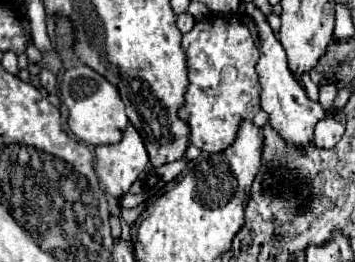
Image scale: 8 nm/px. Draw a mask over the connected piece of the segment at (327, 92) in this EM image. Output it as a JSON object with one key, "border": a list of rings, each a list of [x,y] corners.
{"border":[[[323,83],[321,89],[319,89],[319,93],[321,93],[319,103],[321,103],[323,107],[331,107],[331,105],[333,105],[333,99],[335,99],[335,95],[337,95],[337,85],[335,85],[335,83]]]}

